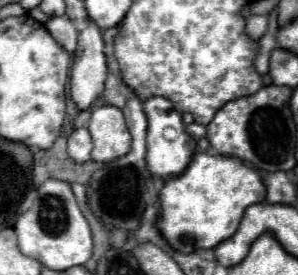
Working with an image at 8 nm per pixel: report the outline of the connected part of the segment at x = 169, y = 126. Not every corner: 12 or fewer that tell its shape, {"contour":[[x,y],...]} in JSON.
{"contour":[[162,97],[144,101],[146,169],[178,177],[196,151],[182,115]]}

